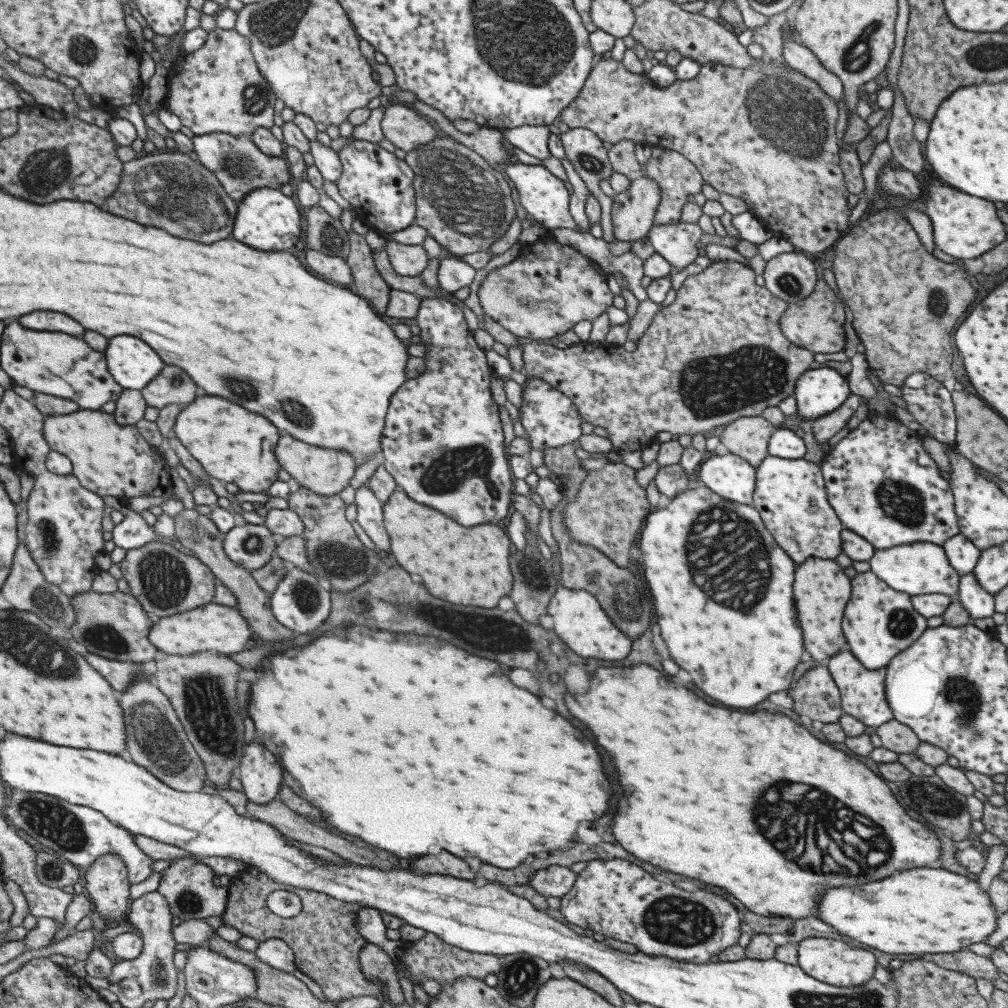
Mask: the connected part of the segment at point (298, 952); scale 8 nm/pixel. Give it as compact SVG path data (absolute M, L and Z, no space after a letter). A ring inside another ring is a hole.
M247 870L237 871L235 877L226 882L227 900L222 912L222 924L236 928L243 936L258 942L280 938L290 946L294 954L294 965L319 986L326 1000L337 1001L353 996L376 996L381 998L384 989L380 982L367 980L360 971L358 954L366 940L356 929L356 914L362 908L357 903L346 903L331 895L308 888L295 888L271 880L265 873L257 871L255 877ZM273 890L287 890L299 897L300 912L290 918L282 918L269 911L265 905L267 894Z

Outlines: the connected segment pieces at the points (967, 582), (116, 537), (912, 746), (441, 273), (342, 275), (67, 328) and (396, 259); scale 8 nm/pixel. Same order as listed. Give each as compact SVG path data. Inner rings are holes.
M972 572L960 576L955 597L959 600L959 604L966 608L971 620L989 618L994 613L994 596L985 593L981 586L977 586Z
M126 508L123 515L122 521L115 526L113 525L112 530L107 535L115 546L129 551L133 548L139 548L143 544L149 544L149 542L167 542L163 537L153 533L153 526L146 524L138 512Z
M893 718L877 726L875 734L879 736L883 748L897 754L913 753L920 743L917 735L908 726Z
M442 256L437 269L438 285L442 290L453 293L459 288L469 286L475 276L475 271L461 258Z
M307 247L305 264L309 266L309 270L313 270L324 280L329 278L331 281L334 280L344 285L352 283L350 268L345 260L338 256L325 256L323 253Z
M31 312L27 316L17 318L17 322L23 328L29 328L31 330L62 332L78 338L83 334L83 328L79 324L75 324L75 320L71 320L69 316L59 314L59 312Z
M387 242L386 253L391 268L401 276L417 276L428 263L427 254L421 245Z

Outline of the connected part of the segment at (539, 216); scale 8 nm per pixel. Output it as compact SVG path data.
M516 160L507 163L503 168L506 179L511 184L518 195L519 205L524 208L527 214L537 223L547 228L548 233L554 228L567 228L577 233L584 233L585 230L579 228L574 223L568 209L568 194L559 178L549 173L543 165L527 165Z

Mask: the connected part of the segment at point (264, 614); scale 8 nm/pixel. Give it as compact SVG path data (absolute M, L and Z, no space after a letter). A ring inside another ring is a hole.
M182 509L173 518L174 539L181 542L185 551L196 557L209 571L213 573L217 582L225 586L236 599L236 609L247 621L252 629L255 639L264 642L283 642L293 638L294 632L285 628L275 620L270 609L270 600L255 584L251 573L242 566L235 565L223 552L221 541L224 535L214 525L213 519L201 515L195 509Z

